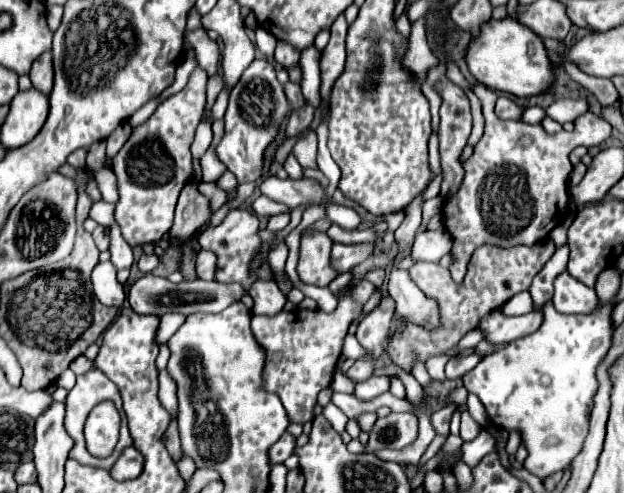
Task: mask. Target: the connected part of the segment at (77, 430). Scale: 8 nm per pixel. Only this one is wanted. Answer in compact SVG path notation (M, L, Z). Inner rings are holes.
M92 368L90 372L78 376L78 378L76 378L76 386L68 392L68 396L66 396L66 432L68 432L70 438L74 440L74 448L70 450L68 458L72 458L72 460L76 460L76 462L80 462L80 464L90 464L90 466L104 468L104 470L110 470L110 466L114 466L114 462L120 458L122 450L124 450L126 446L132 446L134 440L132 440L132 436L130 436L130 432L128 432L128 426L126 426L126 414L124 414L124 410L122 410L122 398L120 398L120 394L118 394L118 386L114 386L114 382L110 382L110 378L106 378L106 374L102 374L98 368ZM104 400L112 400L112 402L116 404L116 408L118 408L118 412L120 412L120 416L122 416L122 428L120 428L120 440L118 440L118 446L116 446L114 454L112 454L110 458L100 460L100 458L92 456L92 454L86 450L84 424L86 424L86 418L88 418L90 410L92 410L94 406L98 406L100 402L104 402Z

